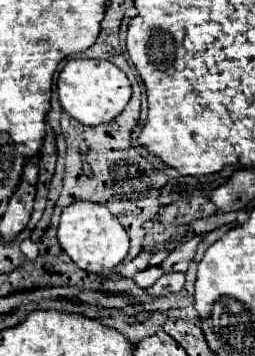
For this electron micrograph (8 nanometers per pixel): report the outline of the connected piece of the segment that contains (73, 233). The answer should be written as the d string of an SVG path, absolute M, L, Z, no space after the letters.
M76 202L64 208L58 226L58 242L78 268L92 274L106 274L128 256L126 230L106 206L94 202Z

